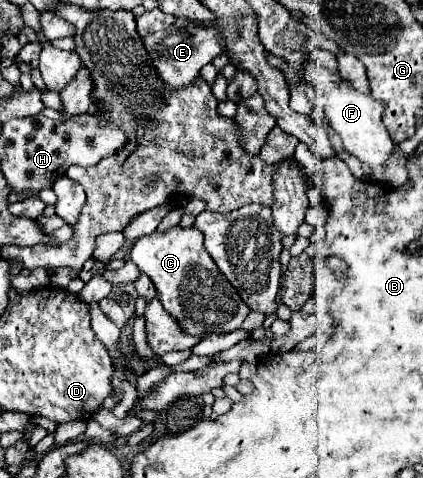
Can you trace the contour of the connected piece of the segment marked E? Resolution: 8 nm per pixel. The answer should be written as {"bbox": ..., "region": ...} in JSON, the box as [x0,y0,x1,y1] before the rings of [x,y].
{"bbox":[143,19,221,91],"region":[[[177,19],[171,27],[143,37],[143,45],[151,57],[153,69],[159,73],[159,79],[171,91],[181,89],[183,85],[189,85],[191,81],[195,81],[199,77],[201,67],[211,63],[213,57],[221,53],[215,29],[203,29],[203,27],[199,27],[191,21],[185,21],[185,19]]]}

